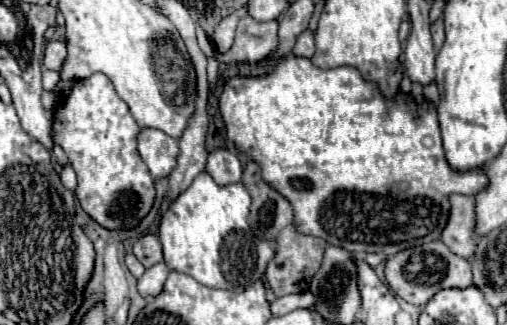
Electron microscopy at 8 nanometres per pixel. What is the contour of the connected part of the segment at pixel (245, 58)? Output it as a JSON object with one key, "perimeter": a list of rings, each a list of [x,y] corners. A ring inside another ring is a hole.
{"perimeter":[[[251,16],[239,18],[237,36],[223,62],[259,62],[265,60],[279,46],[277,22],[255,22]]]}

